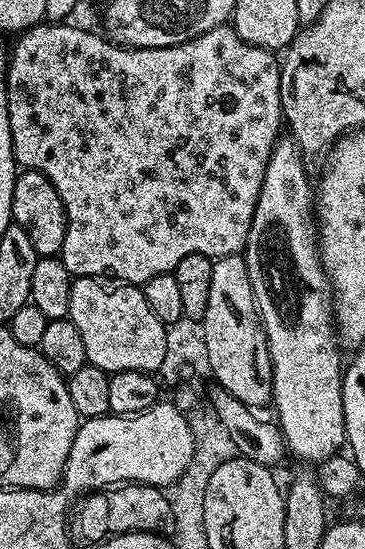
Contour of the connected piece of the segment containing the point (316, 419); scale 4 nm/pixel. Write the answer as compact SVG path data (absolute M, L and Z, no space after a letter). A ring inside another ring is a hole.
M278 139L263 174L263 186L259 190L259 202L255 206L255 218L251 218L251 234L247 234L243 255L247 262L247 274L251 274L253 296L257 299L257 310L261 313L261 324L265 328L271 354L271 404L272 407L277 407L275 423L285 438L288 455L297 460L306 460L310 466L316 466L338 455L346 443L341 389L343 360L341 364L342 349L335 331L329 275L321 265L317 233L311 223L315 188L311 180L309 184L304 162L306 163L301 149L292 139Z

